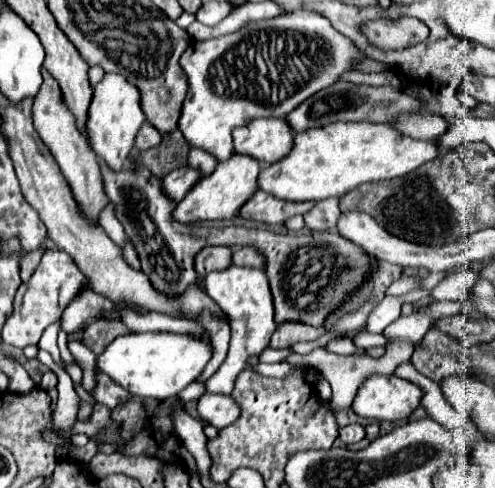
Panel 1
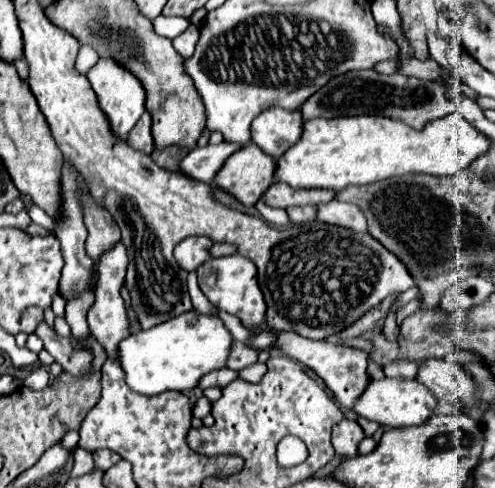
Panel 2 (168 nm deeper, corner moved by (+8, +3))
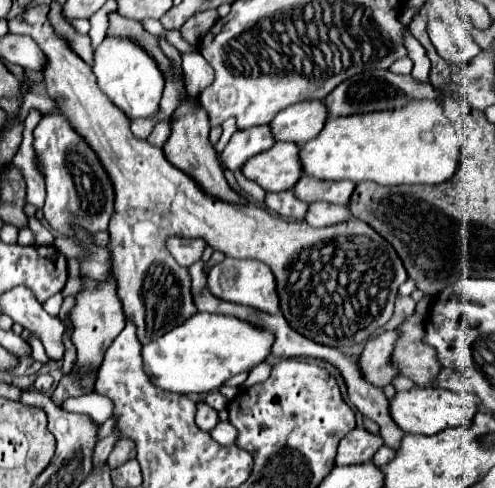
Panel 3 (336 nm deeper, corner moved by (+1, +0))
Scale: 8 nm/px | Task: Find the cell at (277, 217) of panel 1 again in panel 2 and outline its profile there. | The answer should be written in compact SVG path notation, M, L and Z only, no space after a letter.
M274 183L266 193L264 201L270 207L290 207L290 205L318 205L332 201L336 191L332 189L292 189L286 183Z

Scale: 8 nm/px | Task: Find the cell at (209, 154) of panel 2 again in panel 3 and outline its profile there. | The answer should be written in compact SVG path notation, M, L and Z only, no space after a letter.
M269 126L249 128L249 130L237 130L225 150L221 152L221 162L227 170L235 172L239 170L251 156L265 152L275 144Z

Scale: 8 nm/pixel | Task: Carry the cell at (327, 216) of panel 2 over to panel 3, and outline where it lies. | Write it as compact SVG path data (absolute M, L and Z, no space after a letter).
M315 202L309 206L309 212L305 216L305 222L311 226L331 226L351 220L353 214L347 206L327 204L327 202Z

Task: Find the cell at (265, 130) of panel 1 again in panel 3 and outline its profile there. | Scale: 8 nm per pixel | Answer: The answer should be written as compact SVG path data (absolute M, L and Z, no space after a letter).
M321 100L299 102L275 116L271 120L271 134L275 142L295 142L297 146L313 140L325 126L327 108Z

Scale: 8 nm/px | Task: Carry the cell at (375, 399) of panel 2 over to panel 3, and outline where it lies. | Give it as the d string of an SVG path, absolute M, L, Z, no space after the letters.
M413 386L411 390L397 392L393 398L389 398L389 414L393 422L403 432L411 432L411 434L437 434L445 428L469 426L475 412L477 412L477 396L469 392L455 394L449 390L441 390L441 388Z

